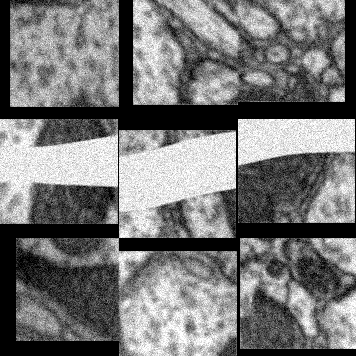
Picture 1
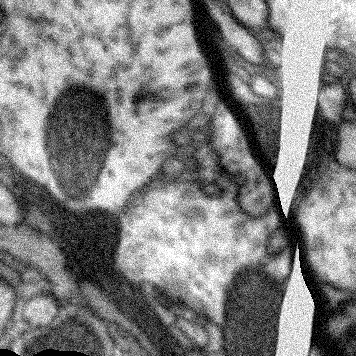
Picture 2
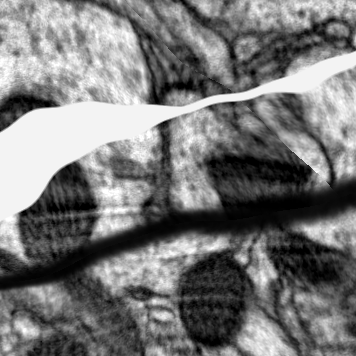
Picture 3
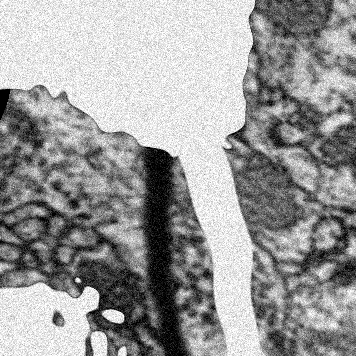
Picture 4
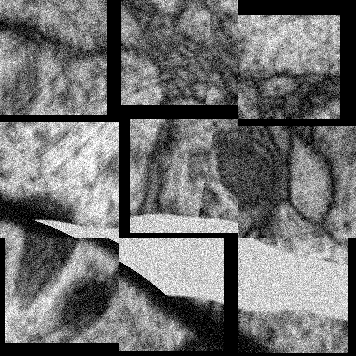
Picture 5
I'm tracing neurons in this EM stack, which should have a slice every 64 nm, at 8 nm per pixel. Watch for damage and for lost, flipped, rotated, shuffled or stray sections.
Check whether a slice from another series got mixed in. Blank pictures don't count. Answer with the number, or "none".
4

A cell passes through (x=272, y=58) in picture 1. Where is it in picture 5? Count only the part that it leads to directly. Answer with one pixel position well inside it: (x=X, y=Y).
(x=281, y=86)

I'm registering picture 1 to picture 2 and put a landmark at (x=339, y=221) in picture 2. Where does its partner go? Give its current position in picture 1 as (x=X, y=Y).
(x=347, y=217)

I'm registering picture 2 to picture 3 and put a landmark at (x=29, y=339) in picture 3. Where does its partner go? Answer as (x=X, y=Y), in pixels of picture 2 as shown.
(x=37, y=327)

